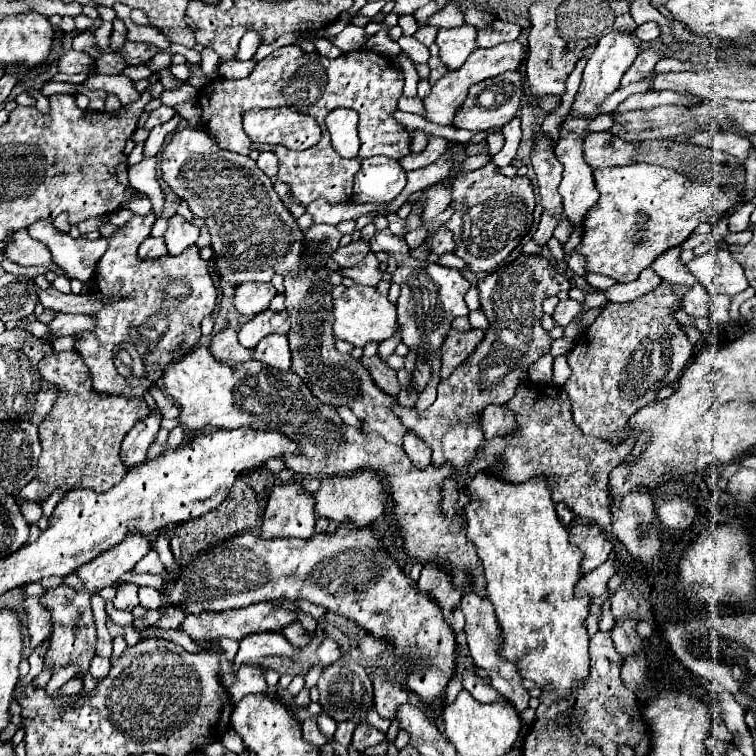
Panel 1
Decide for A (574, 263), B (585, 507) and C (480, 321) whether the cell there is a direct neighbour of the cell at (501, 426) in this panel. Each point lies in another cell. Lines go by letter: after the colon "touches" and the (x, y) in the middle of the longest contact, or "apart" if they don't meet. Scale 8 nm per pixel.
A: apart
B: touches (508, 432)
C: apart

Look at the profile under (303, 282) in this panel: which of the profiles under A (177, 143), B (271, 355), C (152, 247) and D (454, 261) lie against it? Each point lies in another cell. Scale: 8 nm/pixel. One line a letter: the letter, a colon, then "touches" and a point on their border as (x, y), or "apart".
A: touches (303, 258)
B: touches (289, 352)
C: apart
D: apart

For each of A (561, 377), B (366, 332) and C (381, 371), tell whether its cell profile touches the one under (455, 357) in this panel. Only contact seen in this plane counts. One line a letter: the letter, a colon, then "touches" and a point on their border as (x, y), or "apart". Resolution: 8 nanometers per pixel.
A: apart
B: apart
C: apart

